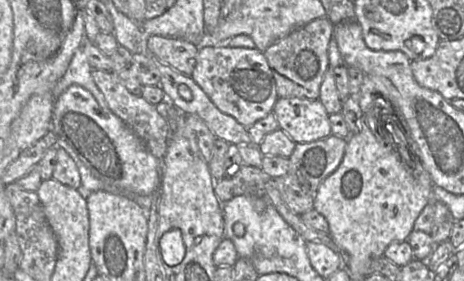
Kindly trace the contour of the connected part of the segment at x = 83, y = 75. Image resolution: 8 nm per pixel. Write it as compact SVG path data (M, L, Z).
M83 39L81 46L74 52L65 74L52 89L52 95L56 98L72 85L81 86L93 95L105 112L109 112L104 95L91 75L93 69L88 62L87 48L89 47L84 45Z

